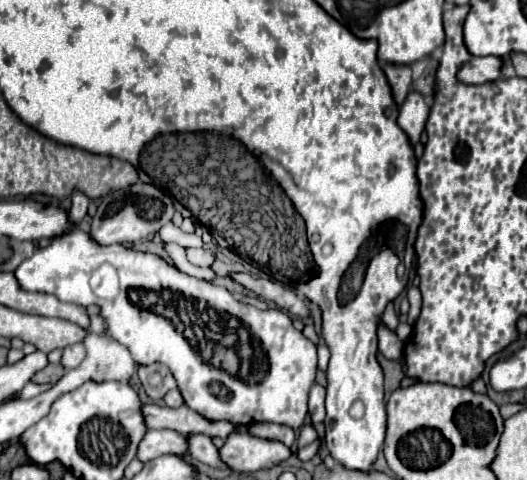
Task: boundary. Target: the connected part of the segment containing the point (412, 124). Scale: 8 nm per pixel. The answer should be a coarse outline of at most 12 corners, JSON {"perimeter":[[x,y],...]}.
{"perimeter":[[418,91],[400,105],[398,125],[420,141],[430,107]]}

